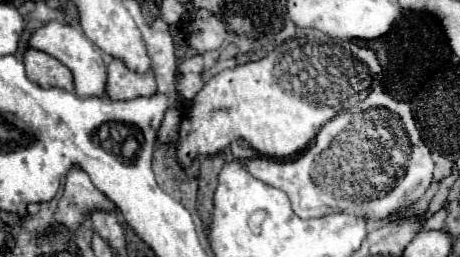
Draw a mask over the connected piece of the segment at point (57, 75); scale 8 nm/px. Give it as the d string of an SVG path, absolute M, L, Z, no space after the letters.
M28 49L24 55L24 63L30 81L38 83L40 87L60 87L64 91L74 91L72 73L58 59L36 49Z

